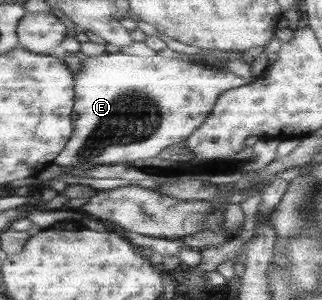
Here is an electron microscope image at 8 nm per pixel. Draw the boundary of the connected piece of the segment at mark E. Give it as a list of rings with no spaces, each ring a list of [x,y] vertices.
[[[104,52],[82,61],[79,74],[75,74],[79,118],[75,120],[75,132],[65,146],[65,152],[61,152],[61,156],[55,160],[59,167],[93,170],[98,166],[155,159],[172,144],[187,141],[209,119],[213,106],[220,100],[223,92],[247,84],[242,77],[222,67],[199,65],[191,58],[183,60],[183,56],[167,54],[169,53],[156,52],[154,55],[142,57]]]

